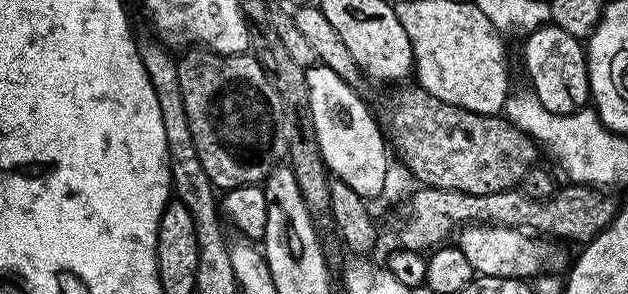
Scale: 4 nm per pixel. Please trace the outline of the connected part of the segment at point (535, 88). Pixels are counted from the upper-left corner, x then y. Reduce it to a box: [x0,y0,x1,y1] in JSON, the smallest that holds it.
[525,24,590,114]

